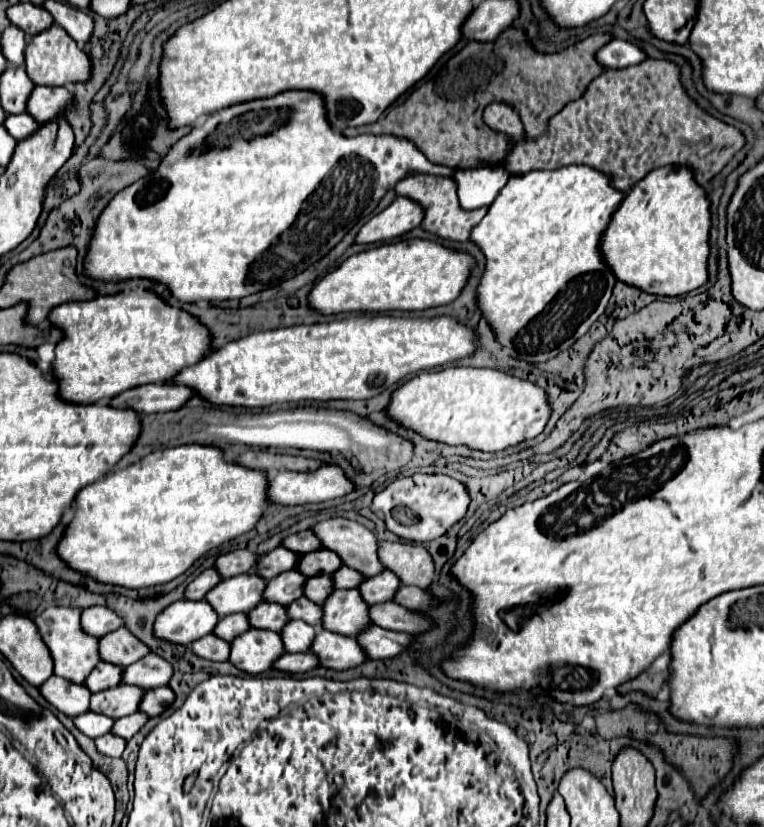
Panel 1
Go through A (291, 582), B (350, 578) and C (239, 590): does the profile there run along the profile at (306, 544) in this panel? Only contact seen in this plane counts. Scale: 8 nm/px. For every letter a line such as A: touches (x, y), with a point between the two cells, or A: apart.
A: apart
B: apart
C: apart

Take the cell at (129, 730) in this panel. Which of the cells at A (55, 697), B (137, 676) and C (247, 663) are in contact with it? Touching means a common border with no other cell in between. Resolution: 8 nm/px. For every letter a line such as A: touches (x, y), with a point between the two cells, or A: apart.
A: apart
B: apart
C: apart

